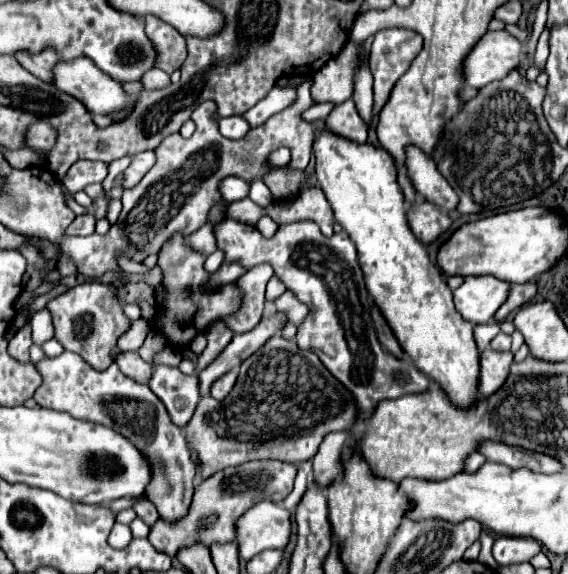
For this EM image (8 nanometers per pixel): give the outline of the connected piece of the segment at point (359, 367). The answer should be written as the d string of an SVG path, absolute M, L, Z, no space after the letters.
M226 218L216 226L216 238L218 248L226 254L224 262L240 260L246 268L270 262L274 274L286 288L308 306L310 312L298 326L296 344L298 348L324 356L320 358L322 364L354 396L358 420L368 420L380 400L392 400L428 388L428 378L420 374L412 362L408 368L408 360L398 360L382 352L370 316L372 306L358 264L358 252L344 230L326 238L314 222L292 222L278 226L278 232L272 238L264 238L254 226Z

